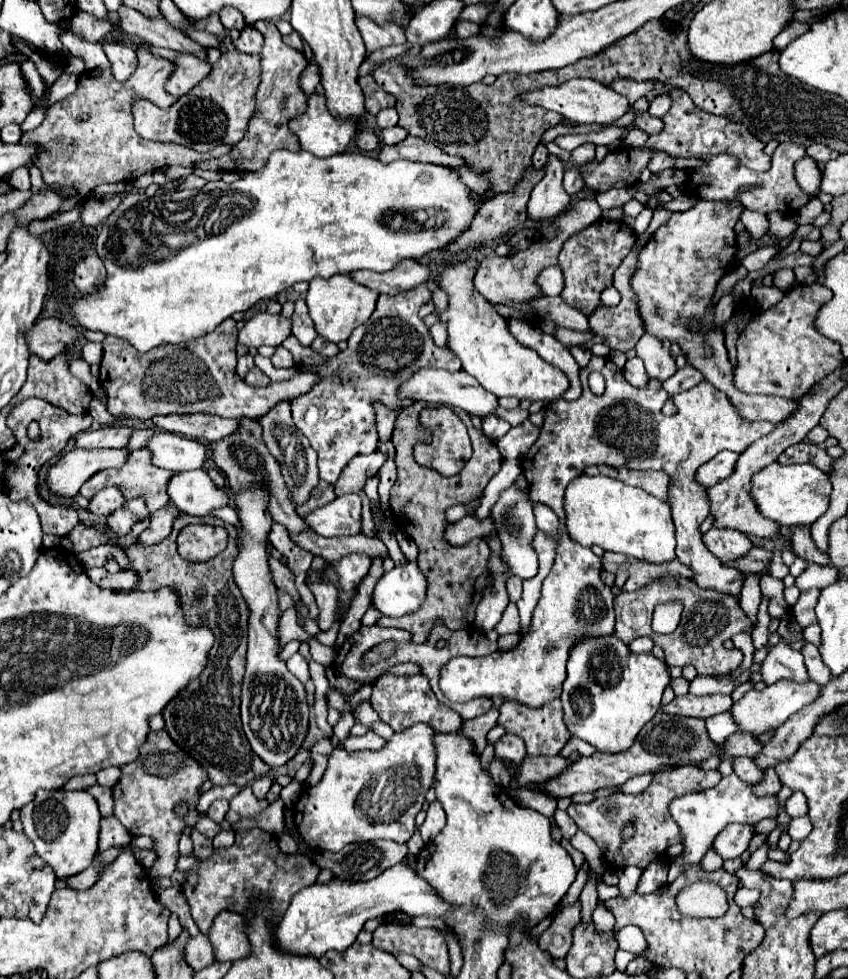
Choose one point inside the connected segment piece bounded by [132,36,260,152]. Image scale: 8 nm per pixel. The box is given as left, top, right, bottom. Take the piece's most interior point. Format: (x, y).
(217, 111)

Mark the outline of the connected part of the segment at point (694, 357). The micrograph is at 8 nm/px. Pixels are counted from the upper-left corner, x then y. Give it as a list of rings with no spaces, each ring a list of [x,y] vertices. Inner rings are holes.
[[[698,200],[694,208],[674,212],[668,224],[660,226],[640,252],[630,286],[636,298],[640,294],[640,318],[644,320],[644,330],[648,334],[658,340],[678,342],[688,364],[700,370],[714,388],[722,390],[728,400],[732,400],[742,420],[768,420],[778,424],[796,410],[796,402],[780,396],[740,392],[734,386],[734,366],[724,346],[724,328],[714,326],[714,292],[718,282],[736,264],[738,244],[734,224],[738,222],[742,210],[740,202]]]

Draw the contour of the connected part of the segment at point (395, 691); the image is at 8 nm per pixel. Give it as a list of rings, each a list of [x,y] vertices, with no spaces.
[[[386,674],[386,676],[382,676],[374,684],[370,704],[378,712],[380,720],[386,722],[388,726],[392,726],[396,732],[410,728],[412,724],[426,722],[426,724],[434,726],[436,730],[440,730],[440,733],[450,733],[460,729],[463,722],[456,711],[444,706],[442,702],[438,702],[438,698],[434,696],[430,684],[428,684],[428,678],[422,674],[414,674],[414,676]]]

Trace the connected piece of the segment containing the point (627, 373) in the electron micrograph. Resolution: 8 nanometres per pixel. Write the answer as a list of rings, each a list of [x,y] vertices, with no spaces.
[[[637,356],[627,360],[623,372],[626,380],[638,388],[646,386],[649,380],[643,361]]]

